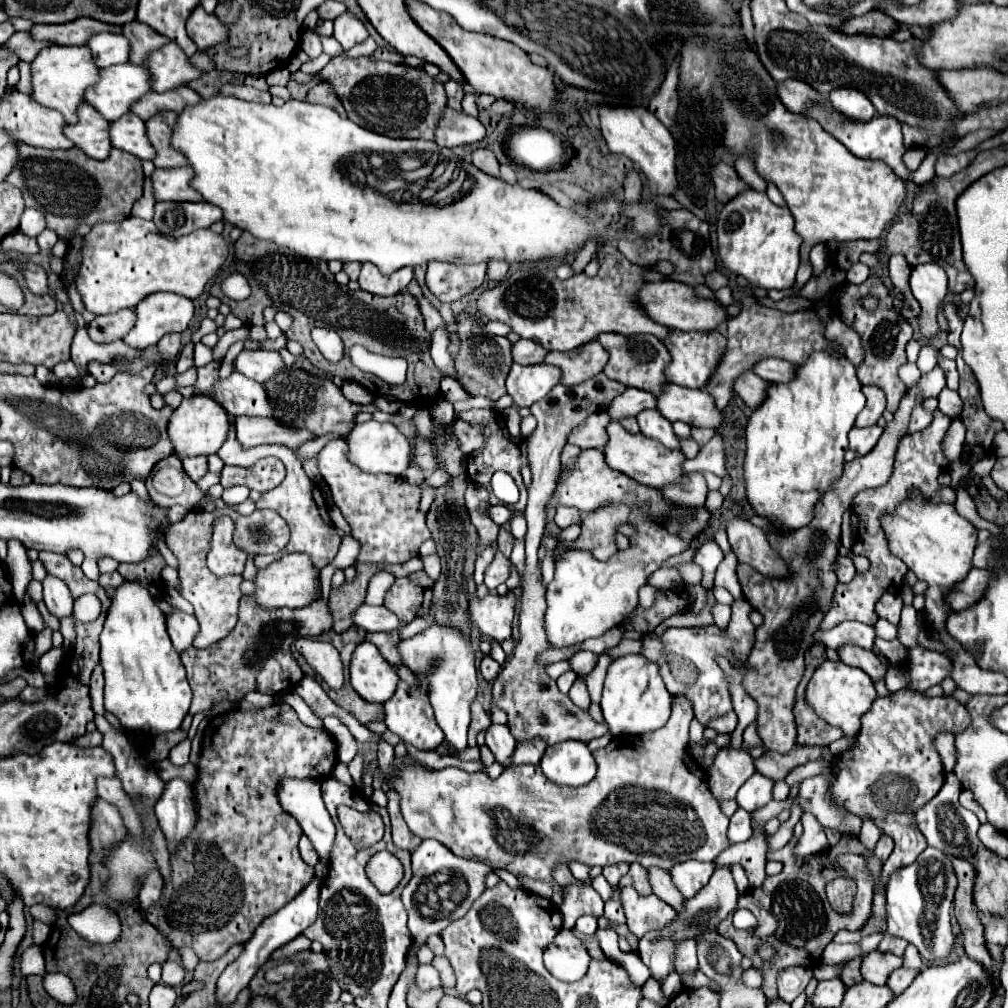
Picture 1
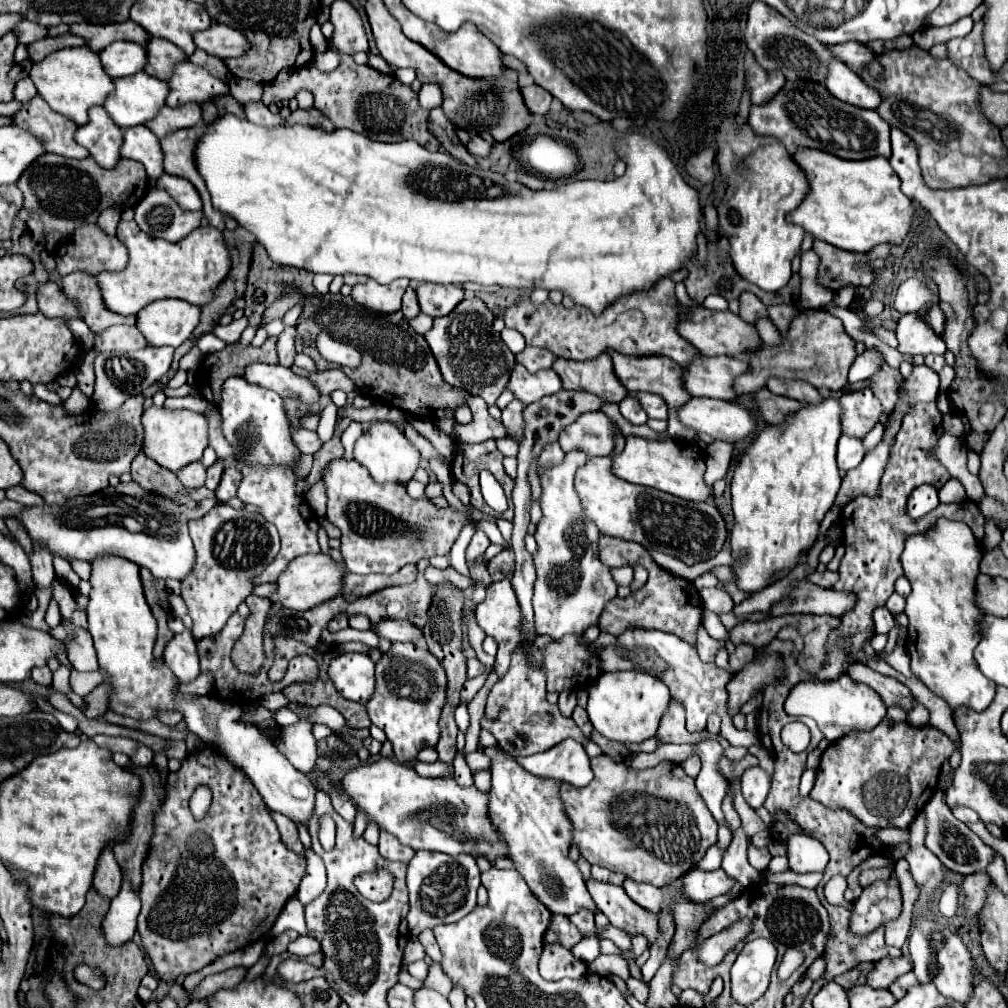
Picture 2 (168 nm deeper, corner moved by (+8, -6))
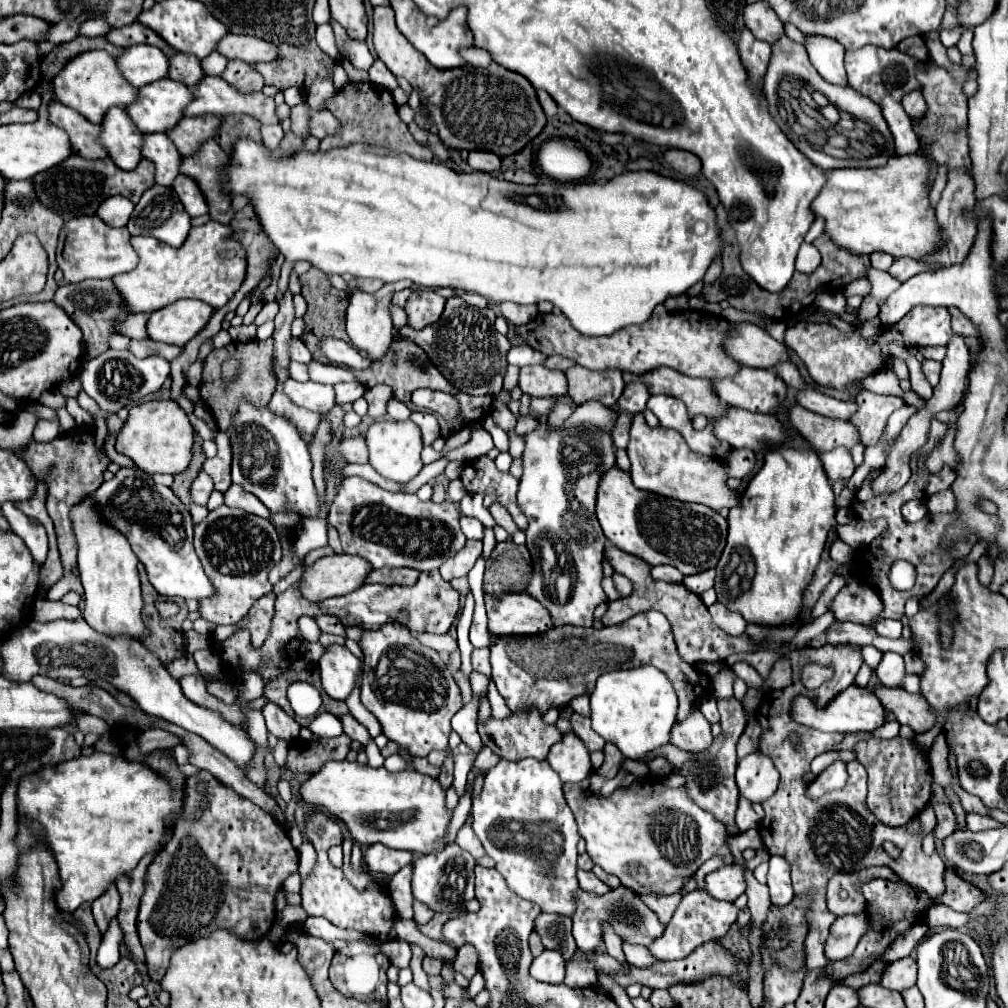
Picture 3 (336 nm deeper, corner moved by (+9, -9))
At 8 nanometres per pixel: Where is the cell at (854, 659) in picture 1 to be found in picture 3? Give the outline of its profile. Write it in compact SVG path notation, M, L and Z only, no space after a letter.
M880 685L874 693L884 707L896 715L900 725L912 727L914 733L924 733L936 725L938 715L922 695L912 695L904 689L884 685Z

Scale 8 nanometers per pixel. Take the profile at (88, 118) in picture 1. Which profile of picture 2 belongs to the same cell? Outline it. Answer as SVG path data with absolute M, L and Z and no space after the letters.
M93 106L89 110L89 122L75 132L75 142L87 148L101 168L113 168L119 160L121 128L109 120L101 106Z

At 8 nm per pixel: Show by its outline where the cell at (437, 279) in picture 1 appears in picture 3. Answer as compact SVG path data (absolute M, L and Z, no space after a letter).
M416 289L404 305L404 311L408 315L408 327L422 329L436 323L444 311L444 303L446 299L436 295L432 289Z

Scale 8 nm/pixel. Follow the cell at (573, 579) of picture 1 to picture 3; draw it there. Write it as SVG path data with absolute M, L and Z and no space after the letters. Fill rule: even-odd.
M584 401L582 405L576 405L562 429L550 429L548 423L540 423L534 431L524 435L524 475L518 489L518 507L528 517L528 529L524 533L534 563L534 577L528 583L528 595L548 607L554 627L592 627L594 609L606 601L606 593L602 591L602 557L606 539L596 519L596 491L602 473L616 465L616 449L612 443L616 419L618 415L612 407L606 407L600 401ZM546 547L552 547L554 561L546 561Z

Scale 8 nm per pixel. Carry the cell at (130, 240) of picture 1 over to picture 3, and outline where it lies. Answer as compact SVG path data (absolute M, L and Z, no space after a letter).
M214 219L200 227L192 227L188 239L178 249L154 237L132 237L130 243L140 255L140 261L134 271L120 273L112 281L120 295L124 295L124 303L132 313L152 313L188 297L220 309L232 299L246 277L246 249L234 239L230 225L222 225Z

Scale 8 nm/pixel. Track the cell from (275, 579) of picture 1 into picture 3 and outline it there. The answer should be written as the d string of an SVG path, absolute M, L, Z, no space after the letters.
M330 555L318 559L310 569L304 571L298 585L304 597L310 601L322 601L328 597L348 595L362 587L372 565L356 555Z

